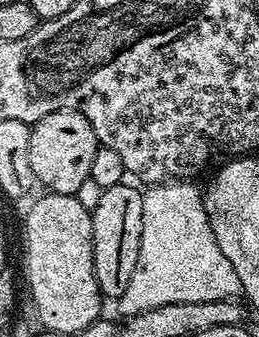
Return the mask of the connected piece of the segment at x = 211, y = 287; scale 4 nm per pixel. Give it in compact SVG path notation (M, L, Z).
M193 181L154 183L142 194L143 233L139 245L139 261L135 261L135 273L131 273L126 291L115 300L115 307L121 317L141 315L144 311L168 303L223 301L242 294L239 273L235 273L231 261L223 257L223 249L219 249L219 241L215 241L215 233L211 233L211 221L207 221L203 191L195 184Z

